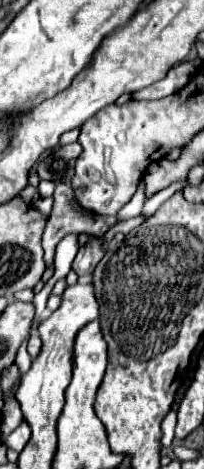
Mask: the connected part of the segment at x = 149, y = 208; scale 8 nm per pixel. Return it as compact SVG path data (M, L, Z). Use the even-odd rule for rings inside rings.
M184 181L184 183L178 183L178 185L170 185L170 187L166 187L164 191L156 193L154 197L150 197L150 199L146 201L146 207L142 209L142 215L144 215L144 217L150 217L150 215L152 215L152 213L154 213L154 211L156 211L156 209L158 209L158 207L168 199L168 197L174 195L176 189L182 189L182 187L186 187L186 185L188 185L186 181Z

